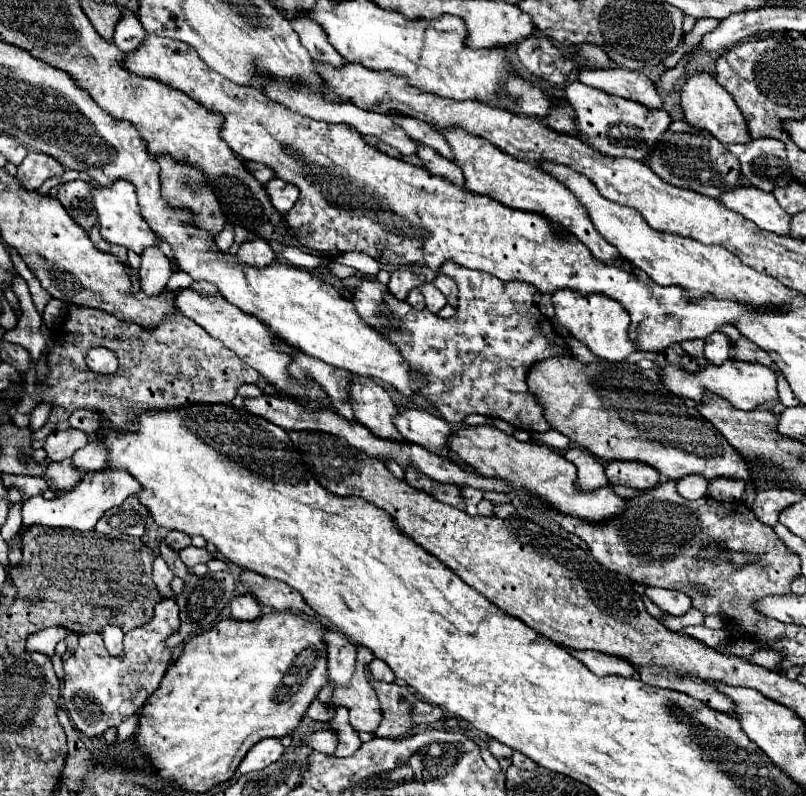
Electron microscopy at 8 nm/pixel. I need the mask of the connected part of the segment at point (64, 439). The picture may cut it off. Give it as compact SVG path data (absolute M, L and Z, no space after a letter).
M53 430L45 440L45 452L53 462L61 462L63 458L71 458L81 446L85 446L85 442L87 434L83 430Z

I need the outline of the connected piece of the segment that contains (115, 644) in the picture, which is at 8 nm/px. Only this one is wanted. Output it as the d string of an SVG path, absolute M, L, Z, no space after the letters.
M105 626L101 630L101 636L103 636L103 642L109 650L111 656L117 656L121 652L121 646L123 646L123 632L119 626Z

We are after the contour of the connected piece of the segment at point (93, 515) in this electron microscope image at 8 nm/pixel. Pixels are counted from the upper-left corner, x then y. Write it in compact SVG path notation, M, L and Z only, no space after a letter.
M103 468L93 474L85 474L83 480L69 492L59 494L59 498L45 500L43 496L29 498L23 502L23 524L41 524L41 526L51 526L51 528L71 528L71 530L93 530L97 520L113 506L121 506L129 496L141 492L141 484L121 468Z

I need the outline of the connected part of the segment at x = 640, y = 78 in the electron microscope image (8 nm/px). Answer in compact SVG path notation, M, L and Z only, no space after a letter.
M625 68L583 70L579 72L579 80L607 94L615 94L615 96L639 102L651 112L663 108L663 98L659 96L655 84L643 72L633 72Z

